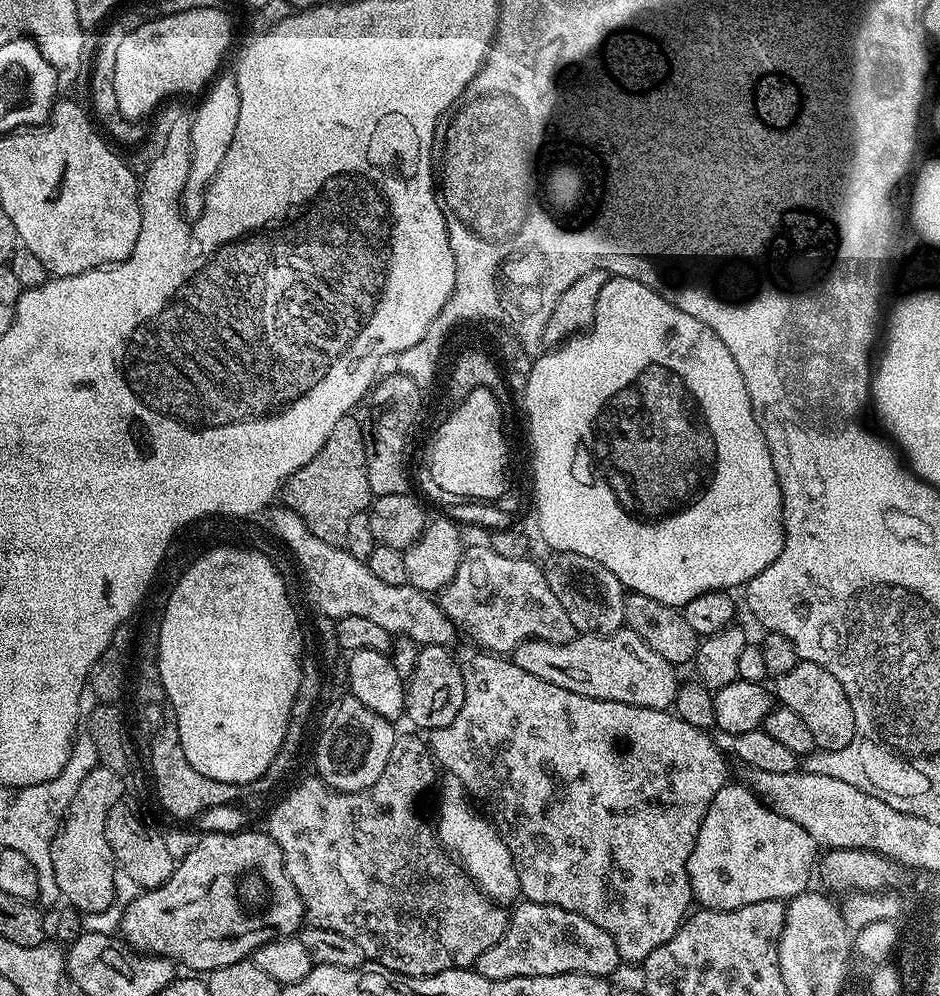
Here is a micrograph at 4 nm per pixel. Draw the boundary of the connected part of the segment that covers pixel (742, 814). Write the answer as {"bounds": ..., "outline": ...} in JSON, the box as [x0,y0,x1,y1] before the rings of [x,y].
{"bounds":[688,782,818,912],"outline":[[[729,782],[725,784],[722,790],[718,790],[718,794],[714,794],[714,802],[710,802],[710,806],[706,810],[704,820],[698,830],[698,838],[694,842],[694,850],[688,859],[688,877],[690,878],[690,886],[692,887],[695,903],[701,909],[725,912],[726,910],[738,910],[742,906],[750,906],[758,902],[770,902],[771,900],[787,902],[793,900],[795,896],[800,896],[803,892],[809,891],[811,884],[808,883],[814,880],[814,869],[817,864],[818,845],[814,842],[814,838],[810,838],[810,834],[806,834],[806,830],[802,826],[798,826],[798,822],[790,822],[790,818],[786,818],[782,814],[778,814],[774,809],[769,808],[747,783],[735,784],[735,782]]]}

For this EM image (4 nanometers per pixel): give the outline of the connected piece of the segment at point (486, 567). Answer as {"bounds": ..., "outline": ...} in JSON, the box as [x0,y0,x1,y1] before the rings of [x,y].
{"bounds":[438,544,576,654],"outline":[[[487,544],[465,549],[455,577],[439,595],[438,603],[457,631],[482,647],[479,649],[510,654],[526,640],[565,644],[576,639],[576,627],[546,582],[543,567],[531,560],[505,558]]]}

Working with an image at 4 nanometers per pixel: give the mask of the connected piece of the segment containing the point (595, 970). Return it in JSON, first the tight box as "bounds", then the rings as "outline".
{"bounds":[474,902,622,980],"outline":[[[520,902],[516,906],[516,909],[511,909],[502,938],[498,938],[490,950],[476,959],[474,970],[482,974],[482,978],[505,980],[571,972],[608,978],[616,967],[621,967],[622,961],[618,946],[614,946],[614,938],[610,938],[602,926],[594,926],[590,918],[582,918],[582,914],[562,910],[553,904]]]}

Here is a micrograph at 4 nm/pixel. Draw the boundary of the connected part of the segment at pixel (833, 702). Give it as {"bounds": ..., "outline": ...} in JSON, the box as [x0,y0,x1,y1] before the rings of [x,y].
{"bounds":[774,659,856,753],"outline":[[[797,659],[794,670],[786,670],[786,674],[775,677],[774,696],[783,707],[794,710],[810,734],[814,734],[814,742],[821,753],[837,752],[856,737],[854,726],[854,710],[850,710],[850,698],[846,698],[846,690],[842,690],[842,682],[830,674],[830,670],[822,670],[809,660]]]}

